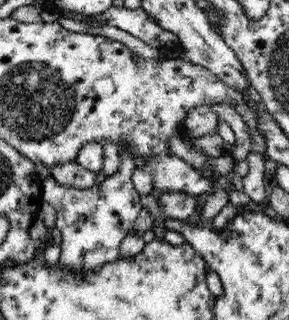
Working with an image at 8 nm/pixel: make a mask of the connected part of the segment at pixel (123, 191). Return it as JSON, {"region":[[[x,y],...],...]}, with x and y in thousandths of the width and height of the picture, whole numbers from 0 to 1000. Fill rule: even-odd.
{"region":[[[433,481],[415,484],[415,534],[343,581],[235,588],[194,572],[180,553],[152,563],[145,625],[166,628],[194,653],[194,709],[215,728],[215,800],[201,822],[294,847],[412,803],[415,763],[460,719],[491,653],[484,603],[457,569],[457,538],[471,531],[464,500]]]}

